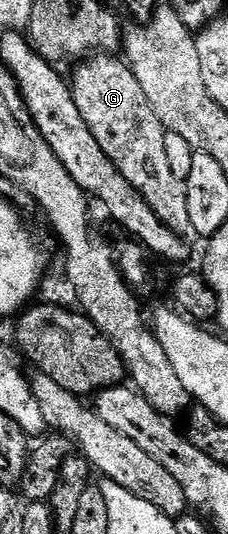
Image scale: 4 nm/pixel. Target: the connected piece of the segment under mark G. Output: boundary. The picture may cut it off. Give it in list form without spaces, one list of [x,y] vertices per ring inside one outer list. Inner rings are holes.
[[[113,53],[91,54],[71,78],[73,100],[91,133],[112,161],[165,224],[174,229],[188,228],[189,192],[178,177],[173,179],[170,158],[167,157],[166,127],[160,112],[143,93],[129,63]]]

